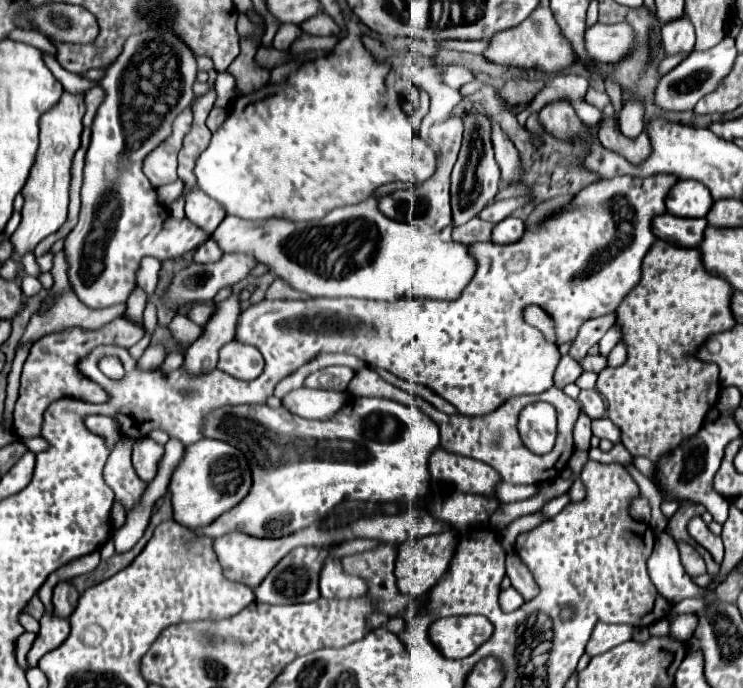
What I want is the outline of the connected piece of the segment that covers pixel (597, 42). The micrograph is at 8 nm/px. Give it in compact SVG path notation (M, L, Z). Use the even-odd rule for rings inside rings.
M593 24L585 30L585 50L591 58L607 64L617 64L633 48L635 36L629 24Z

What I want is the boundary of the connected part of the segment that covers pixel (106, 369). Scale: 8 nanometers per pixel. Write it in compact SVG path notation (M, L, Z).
M105 356L105 358L101 358L99 370L101 370L105 376L109 376L109 378L123 378L123 374L125 374L123 364L118 358L115 358L115 356Z

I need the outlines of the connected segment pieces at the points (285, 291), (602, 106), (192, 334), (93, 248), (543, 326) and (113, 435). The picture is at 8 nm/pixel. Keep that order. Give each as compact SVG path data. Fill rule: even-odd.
M275 280L269 286L265 298L269 298L269 300L297 300L297 298L303 300L303 298L309 298L309 296L305 296L303 292L297 292L295 288L289 288L289 284L285 284L285 280Z
M589 87L585 101L599 108L606 117L612 117L614 115L614 107L610 98L606 93L602 93L602 91Z
M179 314L171 320L169 328L171 328L171 332L175 334L175 338L181 344L191 344L201 334L201 328L199 326L195 326L191 320L187 320L185 316L179 316Z
M147 28L145 32L127 38L119 58L105 70L99 86L105 90L105 98L95 114L91 144L85 156L83 188L81 188L81 214L79 224L65 240L65 252L69 258L69 282L73 292L89 308L107 308L125 304L135 288L135 272L141 258L155 256L159 260L177 258L193 250L209 236L191 224L187 218L175 220L165 206L157 202L155 188L143 174L143 160L153 152L173 130L173 120L191 106L195 94L193 84L197 80L197 58L193 50L173 32L173 28Z
M529 306L523 312L523 318L527 324L535 326L537 330L543 332L547 342L555 343L555 332L553 332L553 320L549 318L549 314L539 306Z
M85 416L85 426L93 434L99 434L105 440L109 440L109 444L117 444L121 440L121 436L117 436L115 420L111 420L107 416Z

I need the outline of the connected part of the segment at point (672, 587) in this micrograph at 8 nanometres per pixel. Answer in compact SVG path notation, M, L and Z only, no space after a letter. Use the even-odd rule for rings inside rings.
M664 531L656 537L653 552L647 560L651 582L657 586L659 594L663 594L667 600L673 600L673 602L681 602L683 598L703 596L703 588L697 586L683 570L675 541L671 536L669 539L663 533L667 532ZM657 550L661 550L661 554Z

